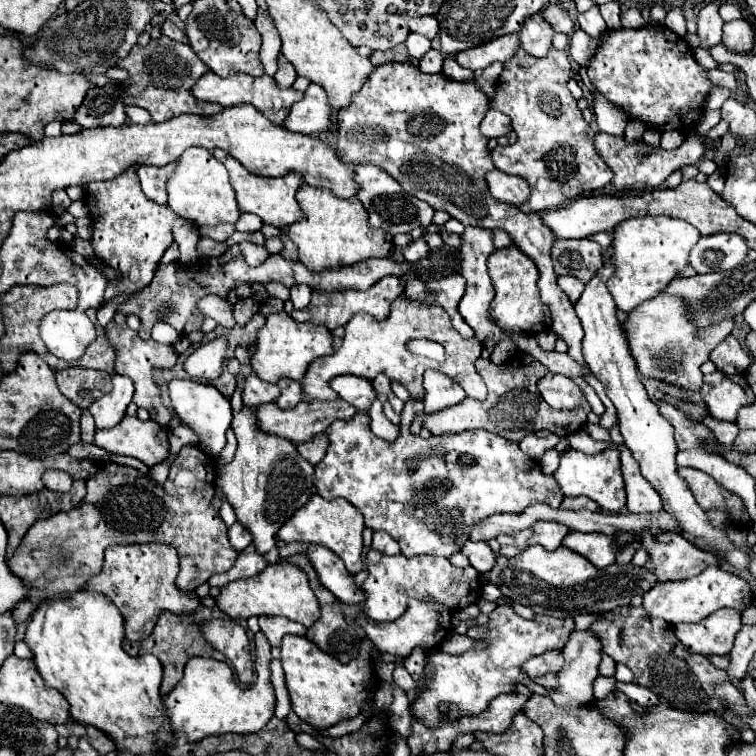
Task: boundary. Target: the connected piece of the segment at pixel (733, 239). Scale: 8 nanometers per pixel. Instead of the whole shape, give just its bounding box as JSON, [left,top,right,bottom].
[689,233,749,273]

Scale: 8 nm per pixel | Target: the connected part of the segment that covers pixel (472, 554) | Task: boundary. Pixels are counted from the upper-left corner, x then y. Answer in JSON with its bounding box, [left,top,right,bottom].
[461,541,497,571]

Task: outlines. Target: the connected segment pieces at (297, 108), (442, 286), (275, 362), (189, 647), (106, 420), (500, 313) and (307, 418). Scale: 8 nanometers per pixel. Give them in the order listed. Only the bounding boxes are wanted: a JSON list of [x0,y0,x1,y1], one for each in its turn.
[[281,83,331,135],[405,273,473,339],[251,311,333,383],[139,607,227,697],[89,375,134,429],[487,245,551,335],[257,399,355,443]]

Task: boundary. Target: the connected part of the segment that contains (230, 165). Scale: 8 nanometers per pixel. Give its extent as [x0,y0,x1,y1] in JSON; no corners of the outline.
[213,149,303,229]

